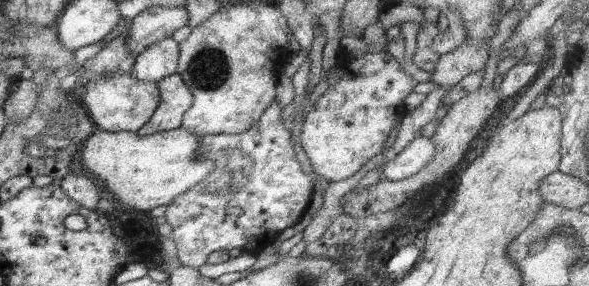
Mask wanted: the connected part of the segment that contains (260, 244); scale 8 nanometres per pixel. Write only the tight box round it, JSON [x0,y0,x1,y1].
[165,97,314,267]

